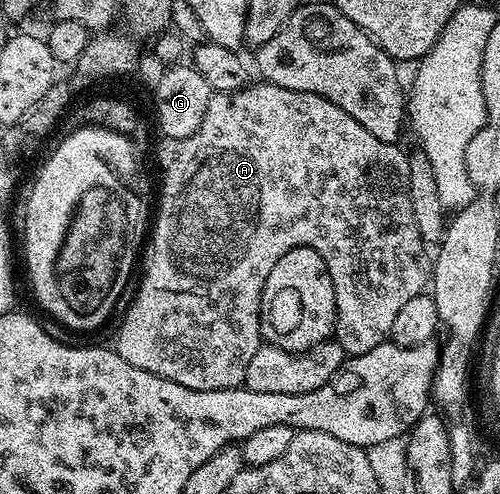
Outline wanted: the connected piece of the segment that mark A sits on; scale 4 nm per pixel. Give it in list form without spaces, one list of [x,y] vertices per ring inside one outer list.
[[[267,81],[253,82],[241,91],[217,91],[206,105],[206,117],[202,117],[202,125],[198,125],[198,129],[190,133],[190,137],[164,139],[161,144],[156,151],[160,158],[160,208],[156,211],[156,228],[152,231],[152,240],[149,243],[147,240],[142,251],[144,272],[140,275],[140,288],[137,289],[132,304],[124,311],[124,320],[116,331],[116,343],[114,342],[115,351],[126,361],[130,361],[134,369],[146,369],[146,373],[154,373],[166,381],[186,385],[186,389],[213,391],[241,386],[246,377],[246,365],[250,365],[250,357],[254,357],[254,353],[262,345],[260,298],[266,277],[270,277],[270,269],[274,269],[274,265],[278,265],[278,261],[286,257],[290,249],[309,247],[322,257],[322,261],[326,261],[336,298],[334,339],[342,345],[345,356],[348,357],[370,353],[370,349],[385,342],[391,336],[394,321],[398,318],[398,312],[406,306],[406,301],[418,297],[425,290],[430,275],[426,263],[424,267],[426,246],[419,237],[411,209],[409,152],[404,152],[396,143],[378,141],[378,137],[362,129],[362,125],[358,125],[358,121],[354,121],[354,117],[350,117],[346,109],[334,105],[326,97],[282,89],[282,85]]]

